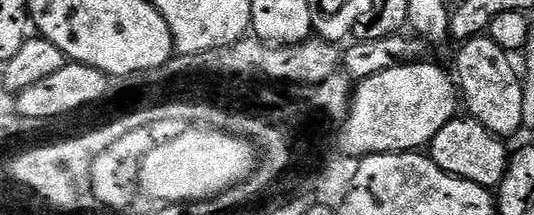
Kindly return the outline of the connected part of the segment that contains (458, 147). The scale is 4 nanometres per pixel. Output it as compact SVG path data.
M460 114L446 122L446 126L434 136L430 143L430 155L446 175L469 180L478 186L494 190L499 187L510 159L510 151L508 152L504 144L507 143L490 130L486 130L486 126L482 126L467 114Z

